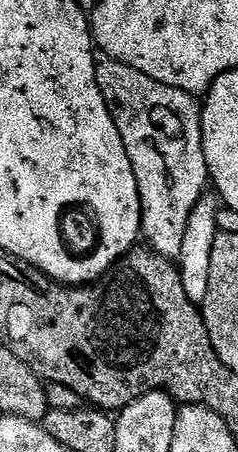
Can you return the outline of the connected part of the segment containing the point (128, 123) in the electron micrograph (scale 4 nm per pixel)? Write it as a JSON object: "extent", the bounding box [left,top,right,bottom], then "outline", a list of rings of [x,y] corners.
{"extent":[96,54,209,260],"outline":[[[99,54],[96,59],[96,81],[104,93],[106,104],[114,113],[120,137],[124,141],[125,152],[128,153],[133,172],[136,174],[137,189],[142,203],[143,236],[148,237],[147,242],[151,250],[161,253],[168,260],[177,260],[184,246],[188,219],[209,184],[207,158],[204,157],[203,149],[202,108],[199,100],[172,85],[152,81],[152,77],[104,54]]]}

